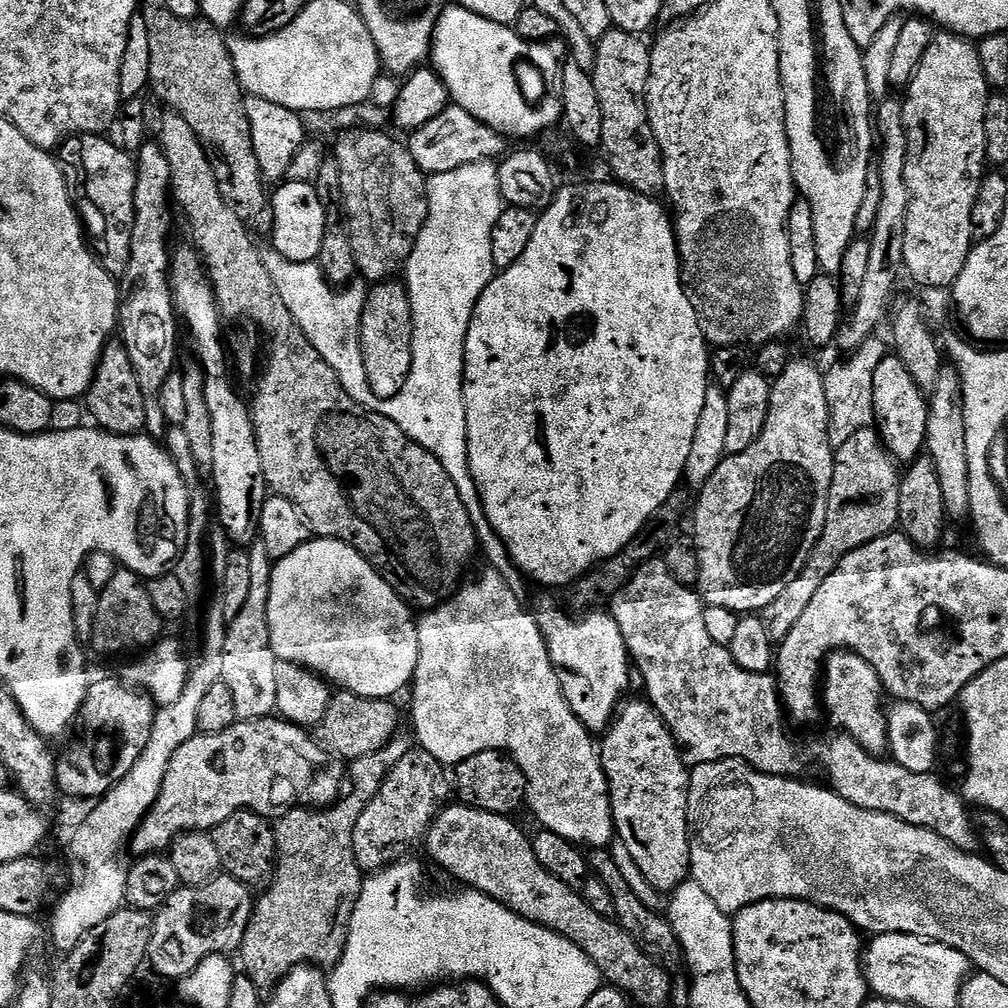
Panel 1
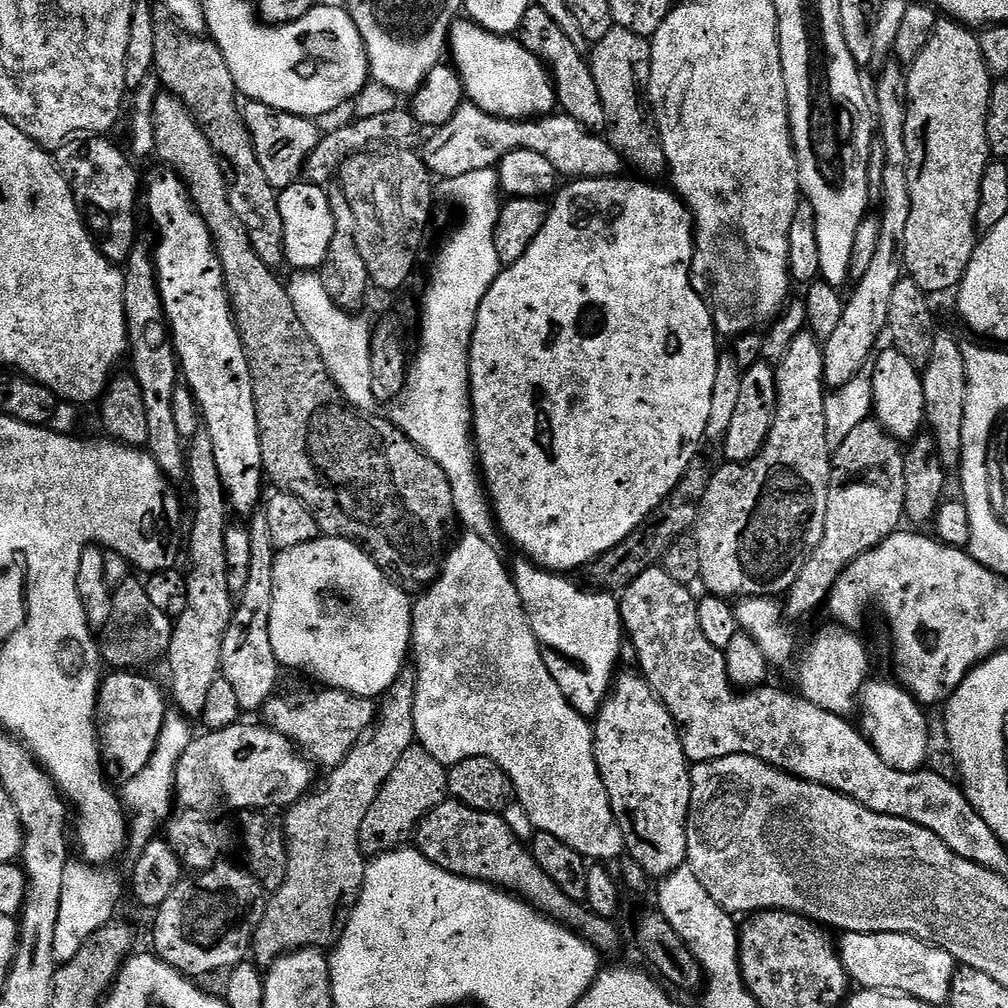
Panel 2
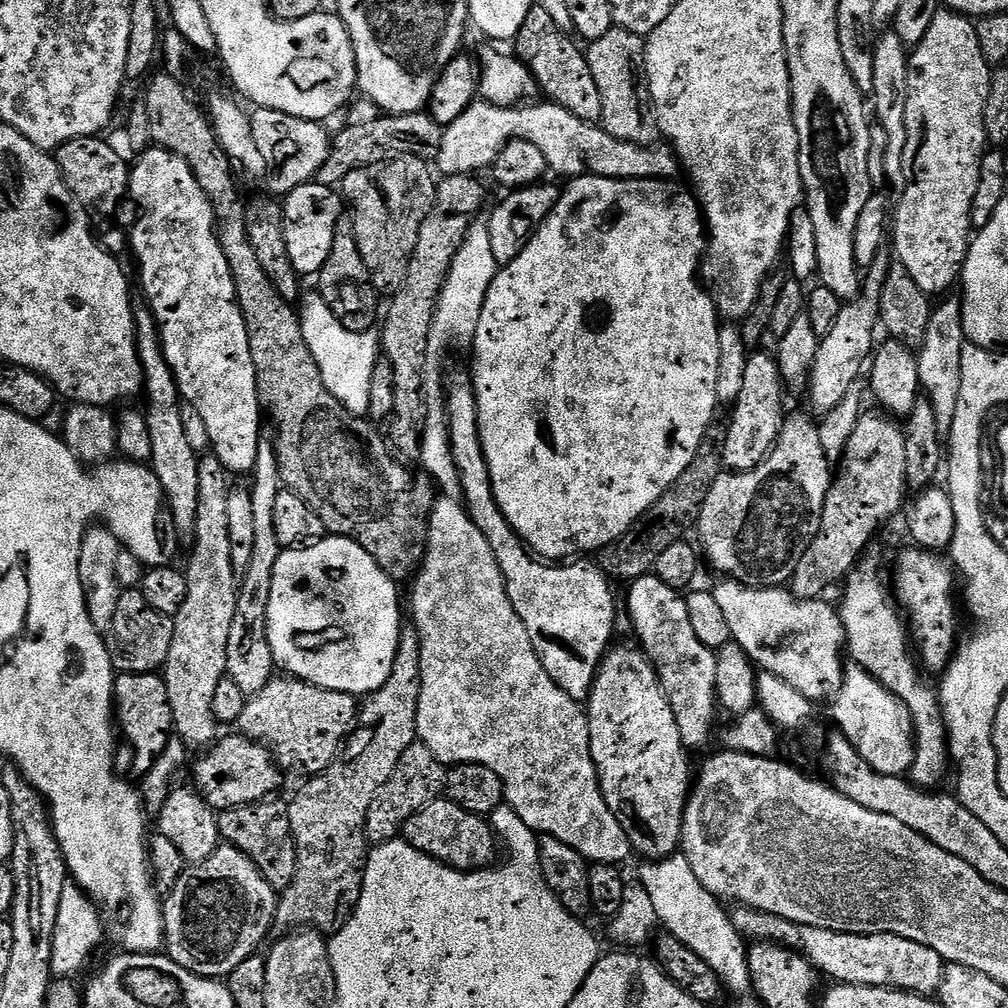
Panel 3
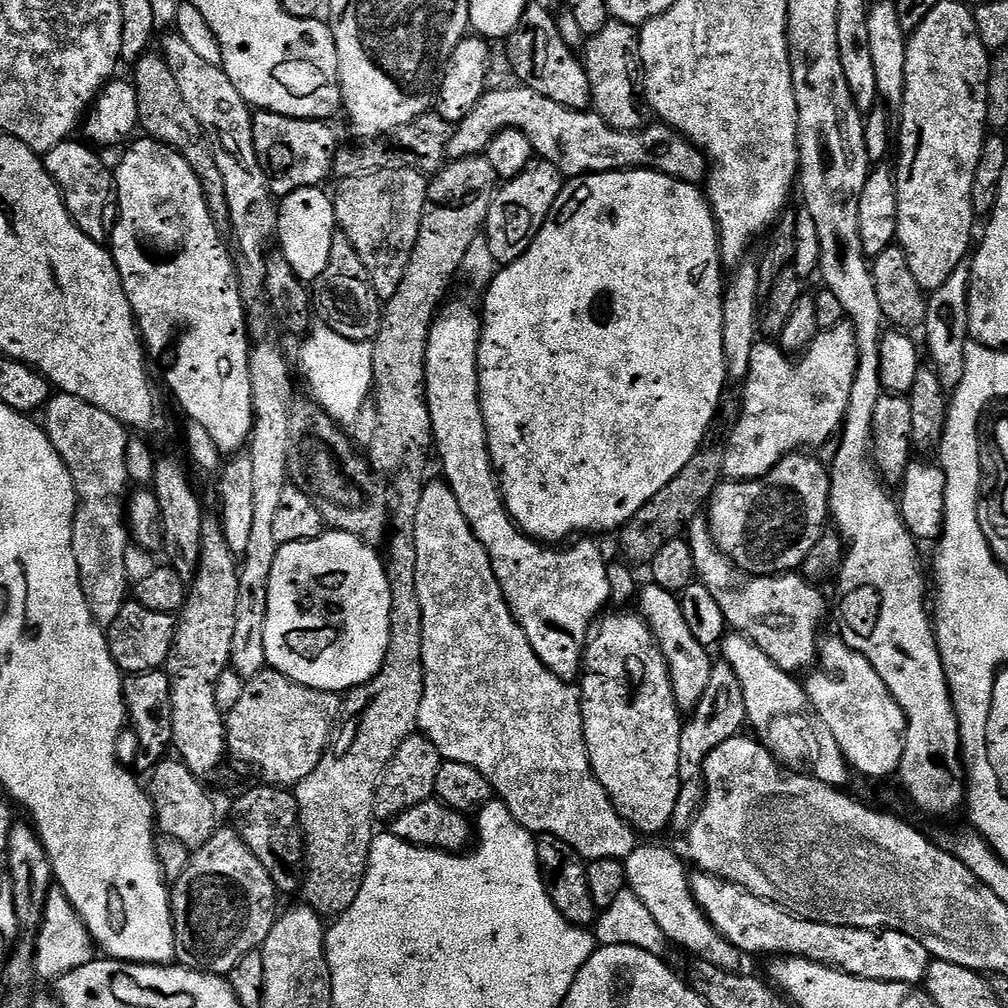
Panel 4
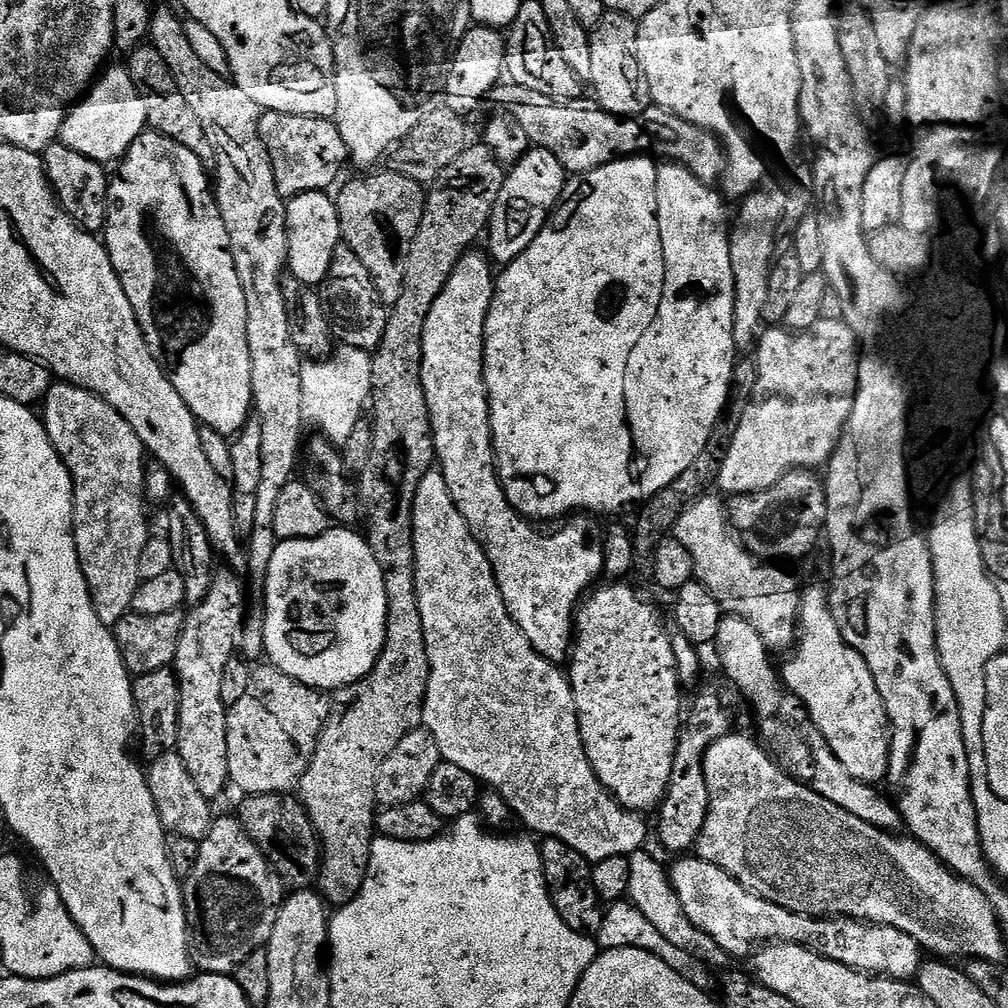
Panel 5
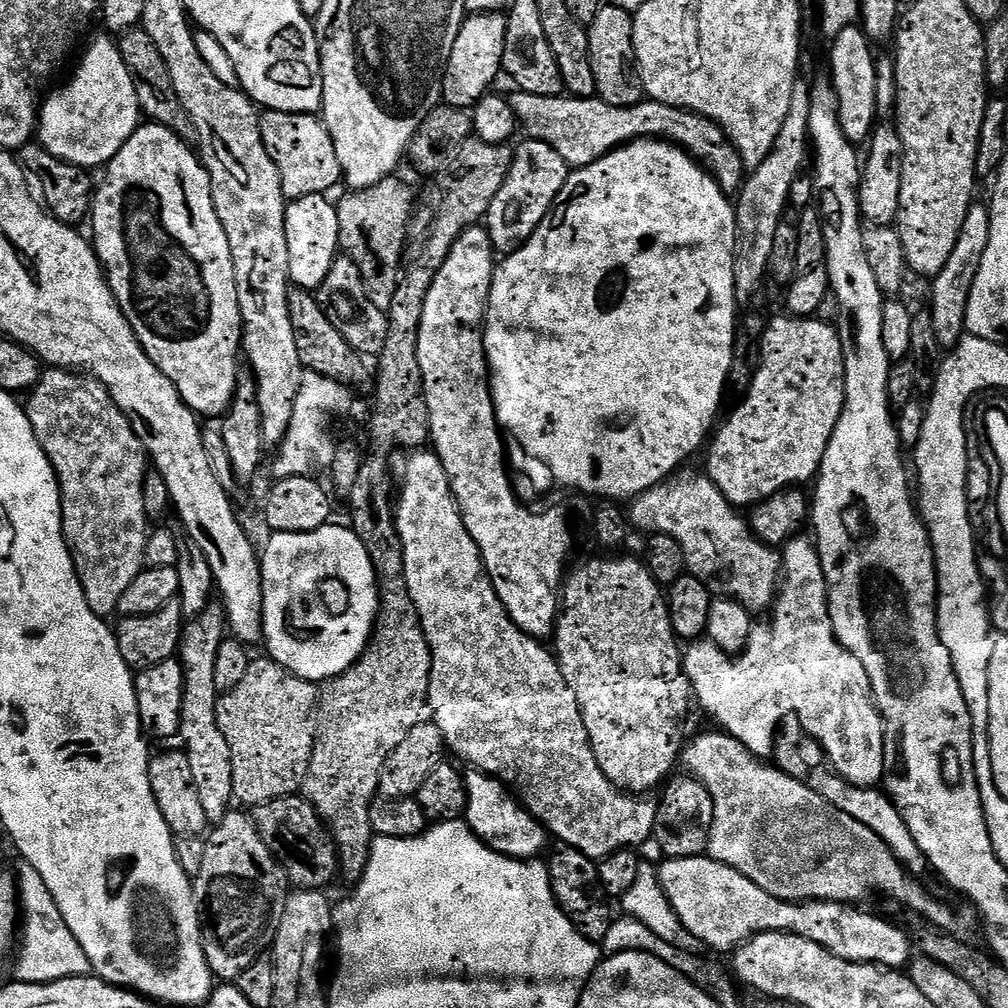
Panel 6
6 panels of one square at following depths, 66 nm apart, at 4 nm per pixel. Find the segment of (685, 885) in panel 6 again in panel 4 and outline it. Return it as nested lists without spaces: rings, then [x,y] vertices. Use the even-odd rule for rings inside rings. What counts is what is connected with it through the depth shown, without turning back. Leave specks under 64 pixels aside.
[[[693,871],[690,879],[694,898],[699,902],[702,911],[707,914],[709,922],[742,954],[748,955],[749,952],[750,955],[756,956],[759,952],[773,952],[771,955],[776,958],[800,956],[803,960],[812,960],[815,964],[826,964],[829,968],[837,968],[839,972],[845,972],[863,980],[898,982],[913,986],[919,985],[928,973],[930,957],[926,946],[922,946],[922,942],[918,942],[901,932],[875,928],[830,926],[826,922],[801,920],[793,912],[787,912],[785,908],[779,908],[778,905],[771,904],[769,900],[763,900],[750,894],[742,886],[732,884],[728,880],[720,880],[708,872]]]

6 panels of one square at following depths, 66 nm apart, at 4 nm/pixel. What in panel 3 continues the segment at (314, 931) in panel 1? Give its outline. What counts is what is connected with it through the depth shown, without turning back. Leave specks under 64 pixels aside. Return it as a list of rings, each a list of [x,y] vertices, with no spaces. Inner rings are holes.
[[[404,626],[400,629],[400,652],[396,655],[394,670],[390,678],[386,678],[384,685],[359,705],[358,727],[349,735],[340,755],[324,772],[305,779],[305,784],[297,790],[296,797],[288,804],[290,830],[296,843],[296,873],[290,886],[279,893],[276,901],[274,924],[277,929],[315,930],[321,934],[331,934],[342,930],[344,923],[352,917],[360,897],[360,887],[364,884],[364,865],[370,851],[368,838],[364,834],[366,814],[381,784],[386,782],[386,778],[390,778],[390,774],[394,774],[398,758],[402,758],[402,754],[411,744],[417,743],[416,711],[419,697],[420,639],[415,627]]]

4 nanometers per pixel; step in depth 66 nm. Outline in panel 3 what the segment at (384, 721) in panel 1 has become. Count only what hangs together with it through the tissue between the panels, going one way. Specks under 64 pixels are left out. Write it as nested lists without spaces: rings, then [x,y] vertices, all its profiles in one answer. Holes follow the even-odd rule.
[[[273,678],[269,684],[262,686],[262,690],[258,690],[258,694],[248,697],[238,728],[249,740],[264,745],[272,753],[273,761],[285,773],[305,772],[303,775],[311,778],[319,772],[324,772],[340,755],[342,745],[347,741],[358,720],[358,700],[357,697],[345,692],[326,690],[322,686],[308,684],[304,680],[283,679]]]

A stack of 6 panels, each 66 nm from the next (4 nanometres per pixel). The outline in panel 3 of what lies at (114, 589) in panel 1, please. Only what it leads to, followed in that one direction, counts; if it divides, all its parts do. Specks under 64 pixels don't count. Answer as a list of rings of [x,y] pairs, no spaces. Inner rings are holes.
[[[129,588],[121,591],[114,622],[110,622],[110,630],[103,633],[103,638],[110,662],[117,673],[159,673],[170,654],[170,642],[174,642],[174,619],[166,614],[158,614],[158,610],[146,602],[139,588]]]

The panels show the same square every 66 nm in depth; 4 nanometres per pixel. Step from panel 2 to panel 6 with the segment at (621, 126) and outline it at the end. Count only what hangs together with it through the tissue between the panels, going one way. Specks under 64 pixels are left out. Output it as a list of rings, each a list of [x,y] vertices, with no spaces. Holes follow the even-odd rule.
[[[610,2],[598,10],[598,18],[588,28],[592,65],[599,99],[614,106],[629,108],[646,100],[644,83],[636,66],[633,13]]]

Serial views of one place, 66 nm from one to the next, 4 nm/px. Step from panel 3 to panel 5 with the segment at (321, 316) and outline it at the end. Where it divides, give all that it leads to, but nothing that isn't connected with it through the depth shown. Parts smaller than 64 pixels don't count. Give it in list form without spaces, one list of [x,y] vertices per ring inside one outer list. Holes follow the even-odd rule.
[[[339,345],[330,357],[320,361],[303,361],[300,367],[302,374],[302,416],[307,427],[316,426],[325,439],[336,447],[345,447],[352,431],[359,422],[362,412],[368,404],[368,385],[372,376],[371,353],[358,347]]]

